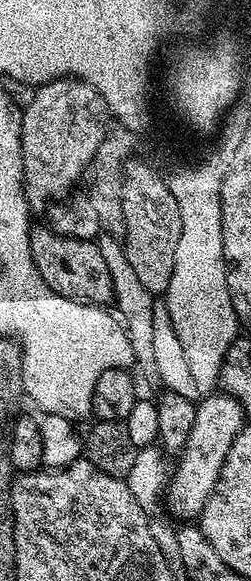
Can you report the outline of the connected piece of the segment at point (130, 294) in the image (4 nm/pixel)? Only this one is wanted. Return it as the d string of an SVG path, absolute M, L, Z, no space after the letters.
M107 235L100 237L97 242L103 260L111 274L114 305L117 304L117 314L125 326L128 334L129 348L132 350L133 362L129 369L134 383L134 393L137 401L156 401L163 390L159 378L159 368L155 363L155 346L152 345L154 330L154 295L143 286L143 282L136 277L135 270L127 260L125 246Z

